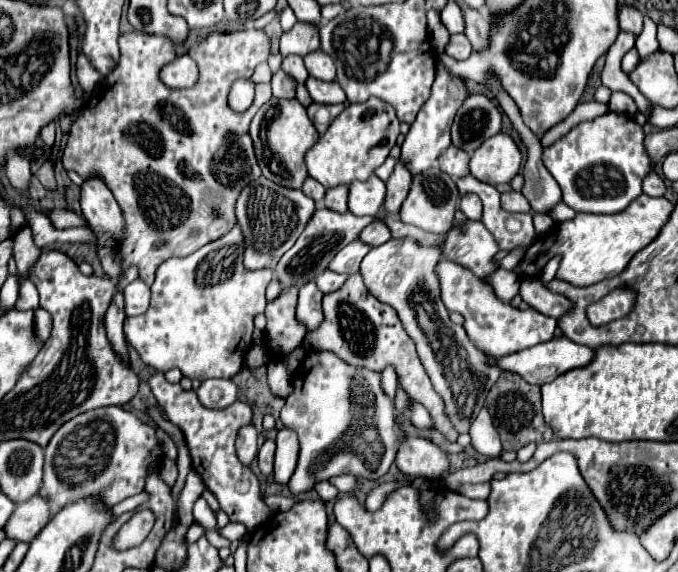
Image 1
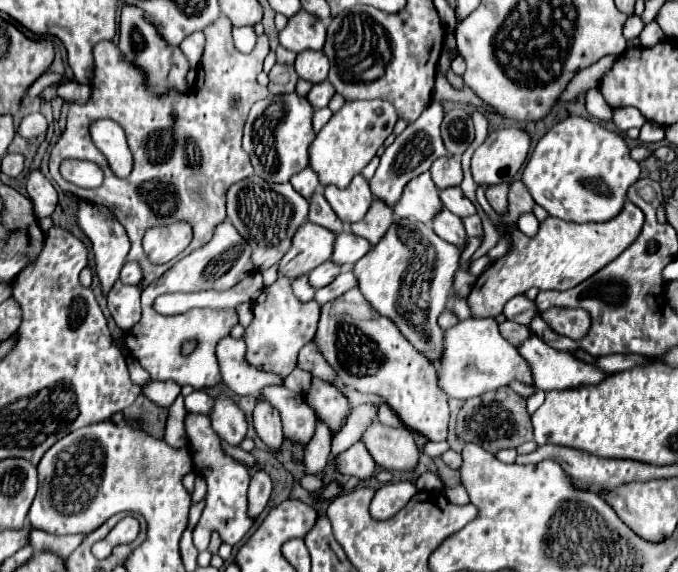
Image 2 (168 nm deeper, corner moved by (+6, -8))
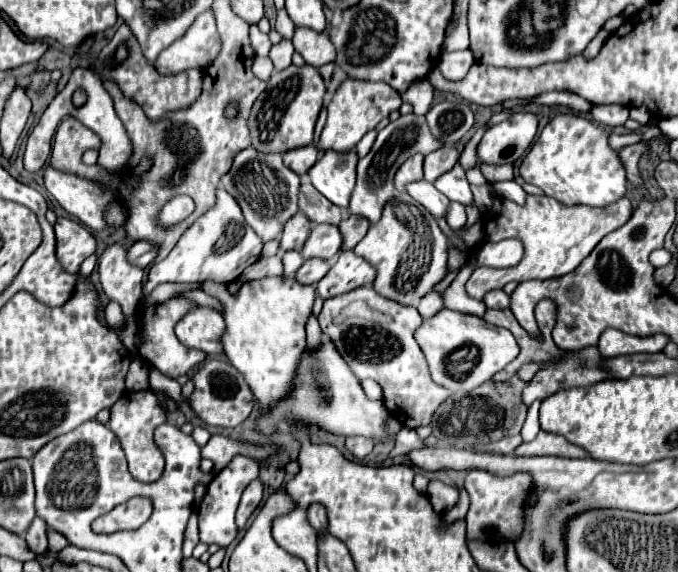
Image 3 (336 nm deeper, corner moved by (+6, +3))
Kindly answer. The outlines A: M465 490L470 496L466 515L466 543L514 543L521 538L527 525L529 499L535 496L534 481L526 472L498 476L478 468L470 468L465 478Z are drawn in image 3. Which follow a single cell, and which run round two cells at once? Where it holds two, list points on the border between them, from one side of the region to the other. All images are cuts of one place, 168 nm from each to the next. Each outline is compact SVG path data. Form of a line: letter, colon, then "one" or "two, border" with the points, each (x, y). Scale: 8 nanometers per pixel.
A: one

